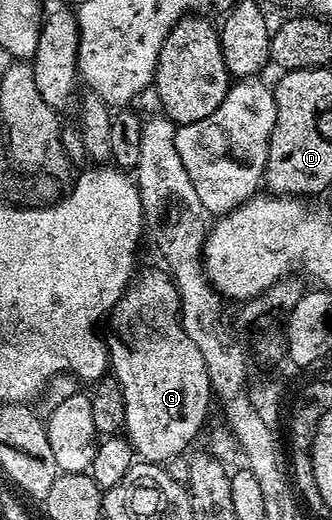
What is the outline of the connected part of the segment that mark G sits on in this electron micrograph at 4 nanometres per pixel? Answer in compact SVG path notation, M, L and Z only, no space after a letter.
M168 271L161 272L145 272L136 277L125 289L119 298L119 302L114 306L111 313L113 319L113 333L108 333L107 343L109 345L109 362L111 365L111 376L117 380L122 388L123 401L126 407L126 420L123 429L124 435L133 446L133 451L142 461L152 462L154 464L164 465L165 461L182 455L186 451L185 447L192 442L197 436L197 431L205 424L205 415L209 412L209 400L211 401L211 389L209 387L209 379L207 378L207 366L203 364L203 354L199 354L199 350L195 346L195 342L191 342L191 338L187 338L187 334L183 330L179 319L179 301L177 299L177 288Z

